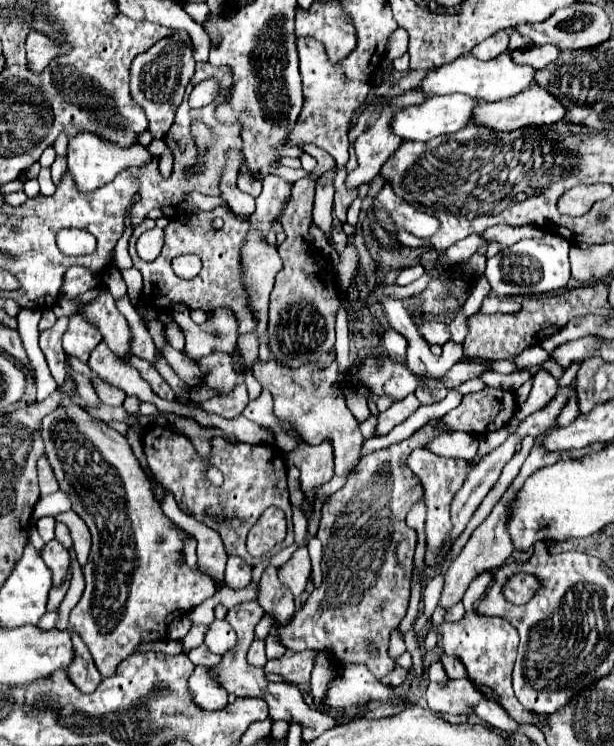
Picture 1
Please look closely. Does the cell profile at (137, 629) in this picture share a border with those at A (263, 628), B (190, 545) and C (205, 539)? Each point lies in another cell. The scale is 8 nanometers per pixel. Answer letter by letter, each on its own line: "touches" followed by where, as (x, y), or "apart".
A: apart
B: touches (184, 555)
C: touches (169, 517)

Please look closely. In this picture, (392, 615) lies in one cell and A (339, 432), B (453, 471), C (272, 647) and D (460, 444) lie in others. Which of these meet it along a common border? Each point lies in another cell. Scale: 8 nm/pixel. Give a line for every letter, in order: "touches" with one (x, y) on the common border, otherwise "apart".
A: touches (353, 468)
B: touches (413, 471)
C: touches (278, 639)
D: touches (450, 432)

